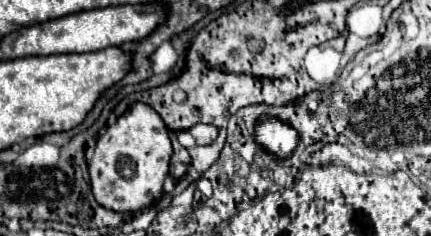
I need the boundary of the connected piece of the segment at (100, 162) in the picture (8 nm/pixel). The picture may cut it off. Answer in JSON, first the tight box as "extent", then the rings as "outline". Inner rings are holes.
{"extent":[90,102,172,212],"outline":[[[136,102],[98,138],[90,160],[90,186],[98,204],[114,212],[132,212],[152,206],[168,176],[172,144],[162,118],[148,104]]]}

